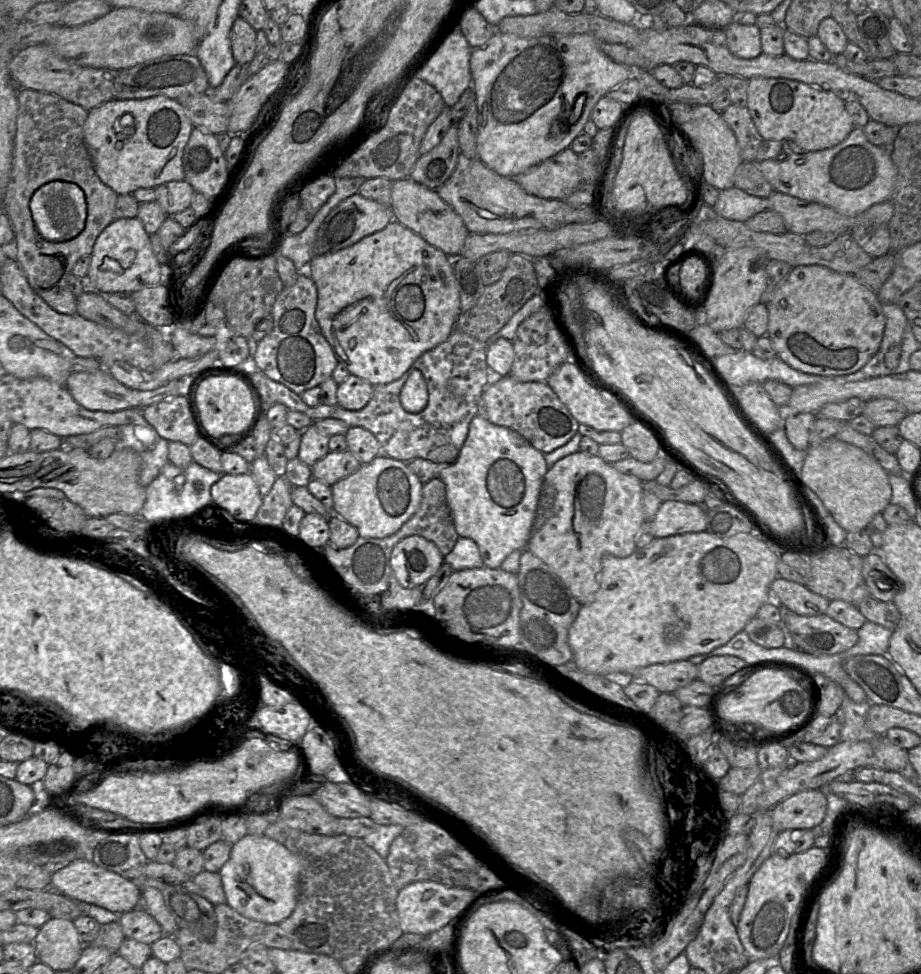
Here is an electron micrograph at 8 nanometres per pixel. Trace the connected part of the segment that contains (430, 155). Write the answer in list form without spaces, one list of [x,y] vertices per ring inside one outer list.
[[[452,123],[440,143],[418,158],[408,178],[436,190],[452,175],[459,154],[458,123]]]

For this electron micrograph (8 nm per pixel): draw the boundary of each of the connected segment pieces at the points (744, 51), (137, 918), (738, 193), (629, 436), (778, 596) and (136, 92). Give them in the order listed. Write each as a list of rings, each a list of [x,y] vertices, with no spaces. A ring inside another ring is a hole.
[[[731,23],[725,28],[727,47],[739,58],[753,59],[762,54],[760,28],[755,24]]]
[[[133,909],[119,915],[125,938],[152,945],[165,935],[160,924],[144,909]]]
[[[734,186],[720,191],[719,199],[713,206],[715,214],[742,222],[768,209],[770,209],[768,198],[753,196]]]
[[[632,423],[620,434],[622,445],[627,448],[630,456],[638,461],[651,462],[662,454],[655,437],[640,424]]]
[[[777,577],[771,584],[771,594],[777,603],[800,616],[825,614],[830,600],[811,592],[806,586]]]
[[[194,53],[162,56],[116,71],[114,85],[115,99],[145,99],[154,96],[178,99],[188,94],[206,93],[211,89],[206,72]]]

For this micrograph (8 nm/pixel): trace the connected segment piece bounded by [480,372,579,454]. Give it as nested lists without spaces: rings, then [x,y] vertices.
[[[492,375],[481,396],[481,412],[496,426],[509,428],[543,454],[566,444],[579,423],[546,382],[519,382],[510,376]]]

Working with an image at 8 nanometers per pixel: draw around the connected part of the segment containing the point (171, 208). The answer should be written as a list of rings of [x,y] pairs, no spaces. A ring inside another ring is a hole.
[[[171,181],[155,188],[156,202],[168,216],[189,208],[195,194],[192,186],[183,181]]]

